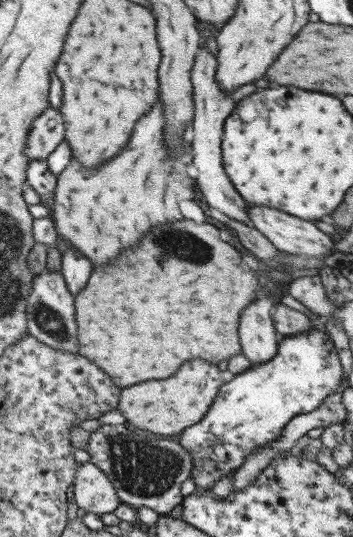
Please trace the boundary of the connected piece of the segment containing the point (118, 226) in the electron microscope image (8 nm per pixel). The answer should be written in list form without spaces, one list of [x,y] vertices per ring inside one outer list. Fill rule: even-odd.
[[[157,101],[149,109],[149,113],[145,113],[135,123],[129,143],[119,155],[99,165],[97,169],[85,169],[81,167],[81,163],[77,163],[77,159],[71,159],[67,167],[56,177],[58,184],[54,195],[53,215],[58,234],[57,243],[63,239],[69,239],[69,243],[75,249],[79,249],[83,255],[89,255],[93,265],[103,265],[103,263],[115,261],[117,259],[115,255],[119,255],[123,249],[137,245],[137,241],[143,237],[145,231],[149,231],[149,227],[183,219],[179,203],[193,199],[195,195],[193,186],[183,184],[189,179],[189,175],[193,174],[191,140],[188,140],[189,133],[185,133],[182,146],[171,153],[165,145],[163,127],[165,127],[163,103]]]

